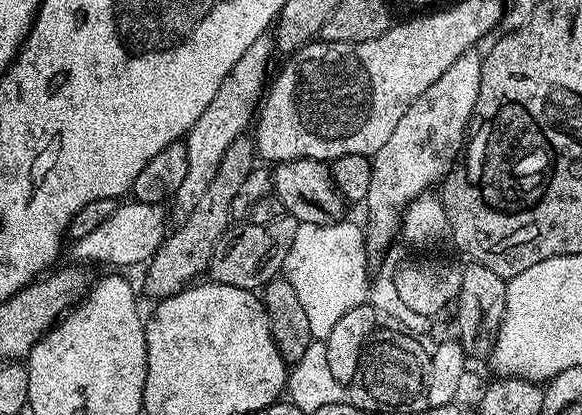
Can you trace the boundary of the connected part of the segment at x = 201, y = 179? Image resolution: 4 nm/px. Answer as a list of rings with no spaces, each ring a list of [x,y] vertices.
[[[267,35],[258,37],[254,46],[234,62],[234,70],[226,74],[222,86],[218,86],[218,94],[210,98],[210,106],[202,110],[202,118],[194,122],[194,126],[188,131],[186,137],[186,179],[182,181],[182,186],[178,186],[174,197],[174,205],[180,211],[181,217],[188,216],[190,210],[194,210],[194,205],[198,203],[198,198],[202,198],[203,192],[210,186],[214,179],[214,174],[218,172],[218,162],[222,162],[222,154],[230,147],[230,142],[234,138],[245,135],[248,123],[251,125],[254,120],[254,109],[261,99],[266,88],[264,75],[268,72],[268,63],[274,57],[274,44]]]

